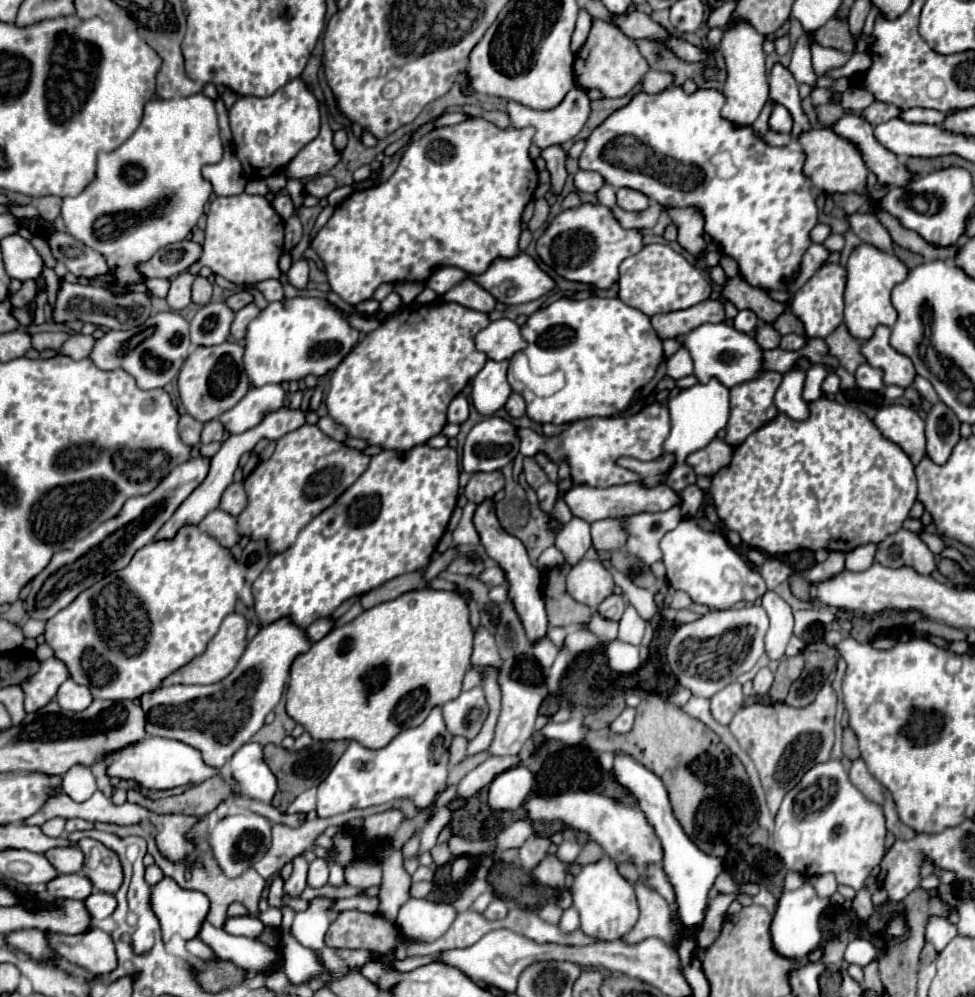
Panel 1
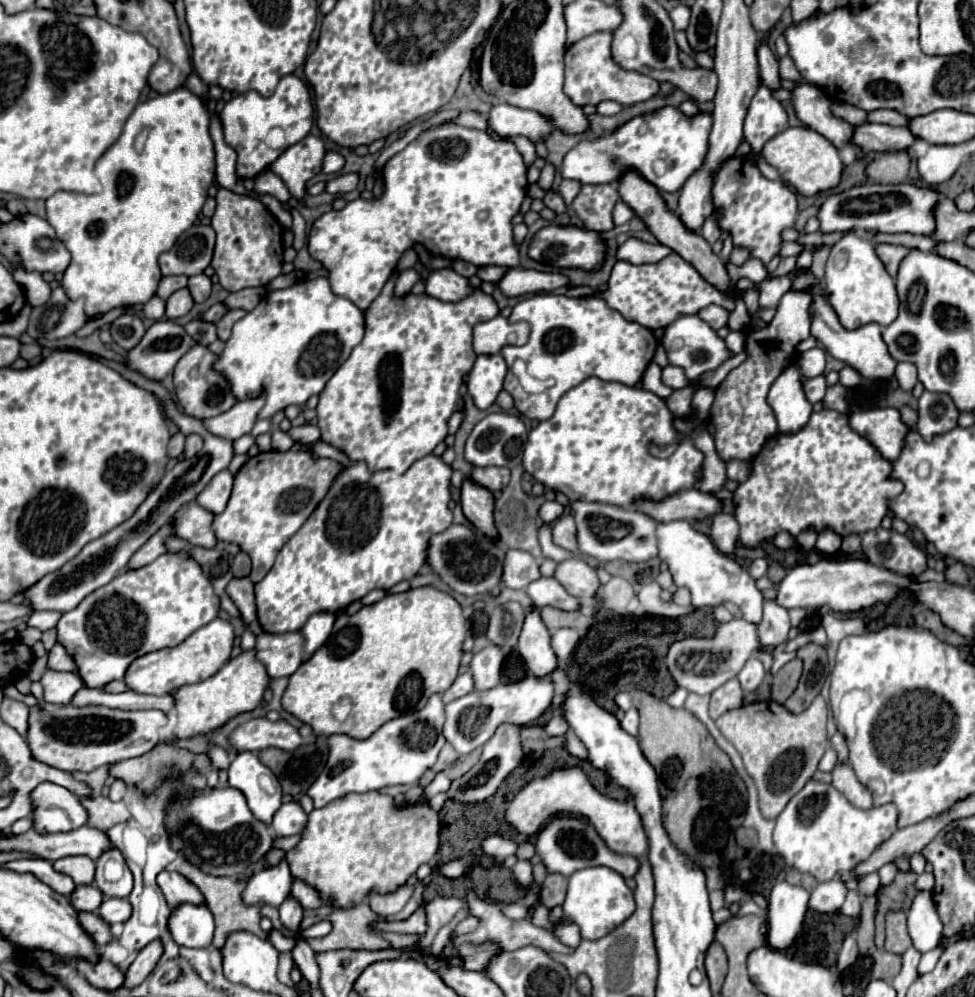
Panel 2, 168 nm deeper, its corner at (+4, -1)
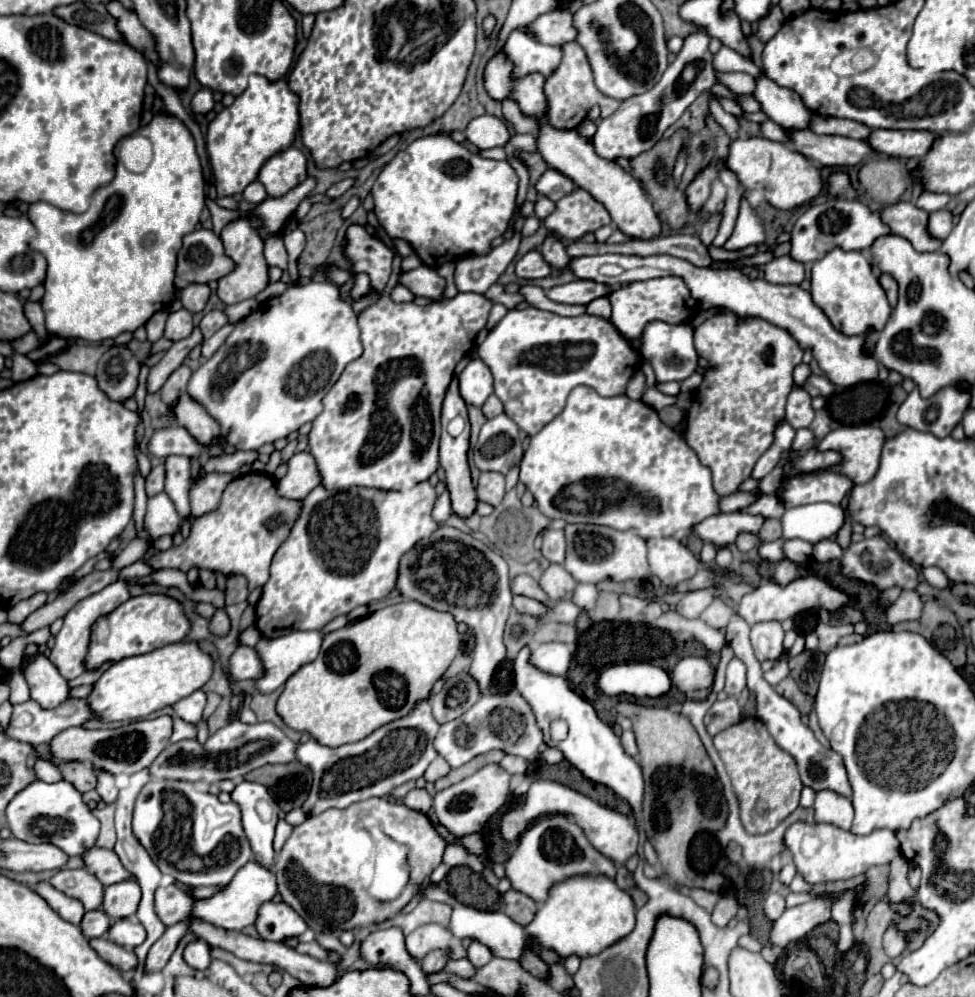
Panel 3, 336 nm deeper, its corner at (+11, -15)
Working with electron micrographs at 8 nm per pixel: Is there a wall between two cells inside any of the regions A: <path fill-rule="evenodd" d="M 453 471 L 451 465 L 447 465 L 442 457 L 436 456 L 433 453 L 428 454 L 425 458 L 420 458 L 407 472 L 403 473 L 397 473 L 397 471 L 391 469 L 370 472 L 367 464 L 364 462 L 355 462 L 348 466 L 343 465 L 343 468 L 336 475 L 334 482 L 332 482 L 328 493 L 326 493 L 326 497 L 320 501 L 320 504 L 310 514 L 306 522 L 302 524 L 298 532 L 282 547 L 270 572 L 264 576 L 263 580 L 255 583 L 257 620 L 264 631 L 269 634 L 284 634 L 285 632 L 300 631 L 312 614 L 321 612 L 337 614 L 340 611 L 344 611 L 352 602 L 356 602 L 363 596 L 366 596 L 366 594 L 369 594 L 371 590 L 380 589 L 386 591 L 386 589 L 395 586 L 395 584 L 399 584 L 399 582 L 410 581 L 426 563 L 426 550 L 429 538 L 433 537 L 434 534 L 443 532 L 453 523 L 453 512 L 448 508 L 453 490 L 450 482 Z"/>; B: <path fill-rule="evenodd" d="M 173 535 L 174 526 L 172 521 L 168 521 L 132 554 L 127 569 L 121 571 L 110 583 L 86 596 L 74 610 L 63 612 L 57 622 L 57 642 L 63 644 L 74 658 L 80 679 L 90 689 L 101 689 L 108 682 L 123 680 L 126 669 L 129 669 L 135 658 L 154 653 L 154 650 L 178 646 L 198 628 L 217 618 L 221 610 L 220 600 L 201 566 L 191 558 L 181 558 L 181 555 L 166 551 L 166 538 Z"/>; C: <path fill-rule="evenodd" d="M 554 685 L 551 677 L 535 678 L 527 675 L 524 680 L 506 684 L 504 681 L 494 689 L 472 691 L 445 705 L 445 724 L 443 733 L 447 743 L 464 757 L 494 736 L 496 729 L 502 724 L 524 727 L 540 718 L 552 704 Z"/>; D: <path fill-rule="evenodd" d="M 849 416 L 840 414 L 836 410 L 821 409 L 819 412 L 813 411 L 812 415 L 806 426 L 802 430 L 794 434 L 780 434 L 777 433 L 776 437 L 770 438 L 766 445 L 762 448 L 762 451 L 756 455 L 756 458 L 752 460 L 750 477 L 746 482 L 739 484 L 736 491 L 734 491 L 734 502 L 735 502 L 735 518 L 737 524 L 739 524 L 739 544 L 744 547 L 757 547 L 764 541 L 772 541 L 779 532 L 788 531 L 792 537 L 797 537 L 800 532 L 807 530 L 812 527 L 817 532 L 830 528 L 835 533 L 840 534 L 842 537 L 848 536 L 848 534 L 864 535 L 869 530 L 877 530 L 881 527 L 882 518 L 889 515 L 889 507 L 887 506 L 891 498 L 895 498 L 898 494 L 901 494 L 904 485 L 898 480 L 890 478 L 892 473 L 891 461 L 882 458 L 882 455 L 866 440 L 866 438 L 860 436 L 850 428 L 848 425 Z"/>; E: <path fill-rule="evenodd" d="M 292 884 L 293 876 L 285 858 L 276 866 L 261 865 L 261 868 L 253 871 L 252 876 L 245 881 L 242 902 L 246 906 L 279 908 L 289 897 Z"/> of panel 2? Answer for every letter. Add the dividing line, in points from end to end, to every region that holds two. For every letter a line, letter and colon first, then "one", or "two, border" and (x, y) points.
A: one
B: two, border (166, 552), (142, 567), (127, 569)
C: one
D: one
E: one

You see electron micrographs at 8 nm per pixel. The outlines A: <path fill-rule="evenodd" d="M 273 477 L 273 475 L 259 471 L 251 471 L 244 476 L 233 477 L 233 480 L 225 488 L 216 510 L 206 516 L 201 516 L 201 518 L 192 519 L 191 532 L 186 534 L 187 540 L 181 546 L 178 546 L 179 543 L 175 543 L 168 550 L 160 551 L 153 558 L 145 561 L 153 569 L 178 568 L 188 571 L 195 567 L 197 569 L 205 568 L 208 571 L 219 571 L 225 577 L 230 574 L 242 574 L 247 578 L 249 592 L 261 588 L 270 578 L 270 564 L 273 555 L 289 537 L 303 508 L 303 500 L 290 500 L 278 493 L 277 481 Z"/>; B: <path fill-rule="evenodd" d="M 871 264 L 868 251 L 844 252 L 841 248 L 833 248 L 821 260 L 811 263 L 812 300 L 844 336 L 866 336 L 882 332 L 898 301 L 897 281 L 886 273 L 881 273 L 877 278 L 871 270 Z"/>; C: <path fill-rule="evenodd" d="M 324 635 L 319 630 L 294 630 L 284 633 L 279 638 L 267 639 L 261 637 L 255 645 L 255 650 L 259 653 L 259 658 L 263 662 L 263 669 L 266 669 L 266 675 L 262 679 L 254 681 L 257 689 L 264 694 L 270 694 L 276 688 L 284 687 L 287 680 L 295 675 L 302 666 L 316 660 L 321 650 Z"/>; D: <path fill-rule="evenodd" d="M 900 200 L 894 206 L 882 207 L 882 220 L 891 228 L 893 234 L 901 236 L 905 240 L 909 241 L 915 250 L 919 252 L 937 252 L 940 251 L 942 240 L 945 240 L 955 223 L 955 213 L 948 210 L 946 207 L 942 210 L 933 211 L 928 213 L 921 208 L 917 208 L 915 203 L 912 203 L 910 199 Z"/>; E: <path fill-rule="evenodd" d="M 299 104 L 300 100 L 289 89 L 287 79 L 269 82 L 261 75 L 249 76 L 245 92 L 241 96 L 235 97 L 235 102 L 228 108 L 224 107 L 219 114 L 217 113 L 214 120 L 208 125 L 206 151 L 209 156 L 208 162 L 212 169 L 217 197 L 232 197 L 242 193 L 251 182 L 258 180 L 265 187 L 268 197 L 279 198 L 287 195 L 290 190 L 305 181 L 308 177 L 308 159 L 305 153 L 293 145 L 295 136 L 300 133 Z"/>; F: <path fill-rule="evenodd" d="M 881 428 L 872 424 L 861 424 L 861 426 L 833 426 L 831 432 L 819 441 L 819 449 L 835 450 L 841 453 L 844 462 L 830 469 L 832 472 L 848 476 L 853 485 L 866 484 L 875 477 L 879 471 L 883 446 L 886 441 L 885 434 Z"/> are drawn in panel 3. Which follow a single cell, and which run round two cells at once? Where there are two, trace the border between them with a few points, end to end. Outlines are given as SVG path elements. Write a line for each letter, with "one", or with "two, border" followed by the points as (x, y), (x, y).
A: one
B: two, border (878, 278), (878, 283), (886, 296), (888, 304), (892, 308)
C: one
D: two, border (929, 213), (927, 229), (941, 241)
E: two, border (293, 146), (291, 145), (275, 153), (260, 168), (256, 175), (257, 179)
F: one

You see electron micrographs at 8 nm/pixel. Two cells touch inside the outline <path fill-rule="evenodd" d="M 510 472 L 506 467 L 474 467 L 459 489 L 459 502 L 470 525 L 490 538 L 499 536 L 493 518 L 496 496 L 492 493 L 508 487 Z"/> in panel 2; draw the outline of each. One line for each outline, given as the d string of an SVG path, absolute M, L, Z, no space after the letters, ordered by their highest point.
M487 466L487 467L474 467L469 474L471 481L477 482L479 485L484 486L491 493L496 491L504 491L510 482L510 469L506 467Z
M469 477L465 478L461 486L459 489L461 497L459 502L470 525L486 534L486 536L498 539L499 535L493 518L496 496L484 486L471 481Z

